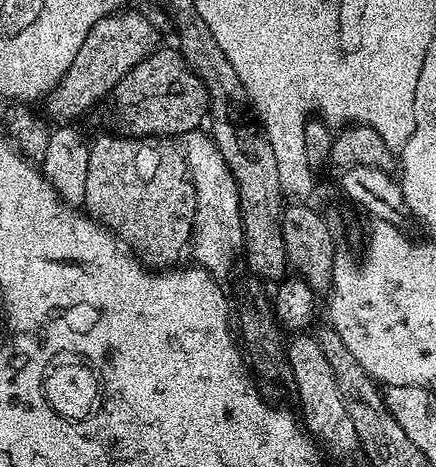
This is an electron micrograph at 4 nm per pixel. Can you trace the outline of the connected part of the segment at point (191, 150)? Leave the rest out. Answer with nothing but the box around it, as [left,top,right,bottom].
[185,134,243,273]

